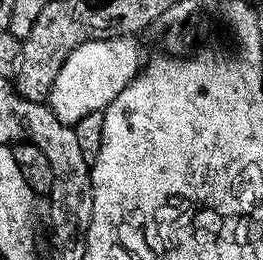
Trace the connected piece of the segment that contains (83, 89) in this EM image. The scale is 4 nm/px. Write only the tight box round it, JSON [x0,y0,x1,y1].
[48,36,144,126]

